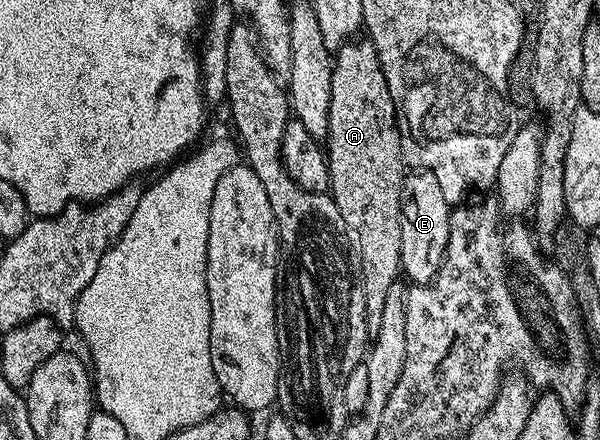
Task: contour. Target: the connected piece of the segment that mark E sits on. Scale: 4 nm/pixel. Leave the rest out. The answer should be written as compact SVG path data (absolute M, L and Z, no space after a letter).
M427 171L409 172L404 178L402 191L402 255L400 268L403 276L412 285L427 285L434 280L440 265L444 262L448 240L450 239L450 215L446 195L442 195L442 186L438 179Z

